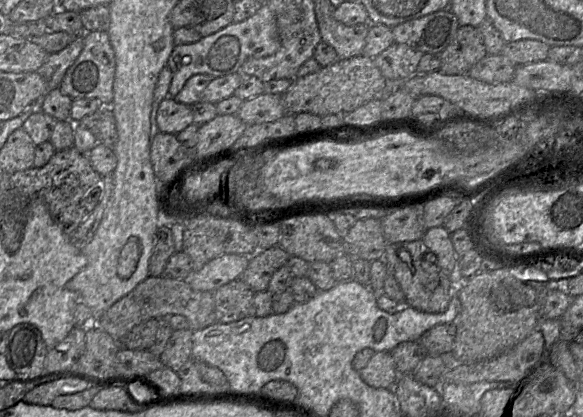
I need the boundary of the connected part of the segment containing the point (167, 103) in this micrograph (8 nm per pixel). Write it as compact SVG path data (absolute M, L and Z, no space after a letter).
M171 96L159 103L156 119L159 132L174 135L194 123L191 106L176 102Z

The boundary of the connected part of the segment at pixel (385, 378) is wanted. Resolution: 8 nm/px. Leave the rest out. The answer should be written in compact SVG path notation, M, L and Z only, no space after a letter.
M374 352L367 364L358 371L365 383L374 388L392 388L399 373L390 352Z

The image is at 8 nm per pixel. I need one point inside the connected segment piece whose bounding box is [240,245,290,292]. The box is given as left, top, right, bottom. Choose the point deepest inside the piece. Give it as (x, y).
(257, 275)

